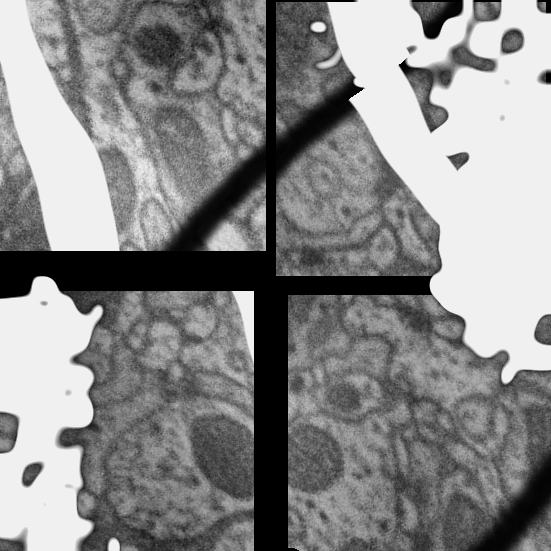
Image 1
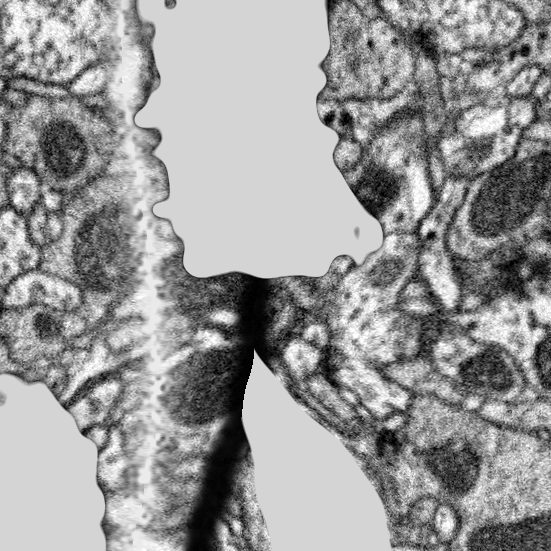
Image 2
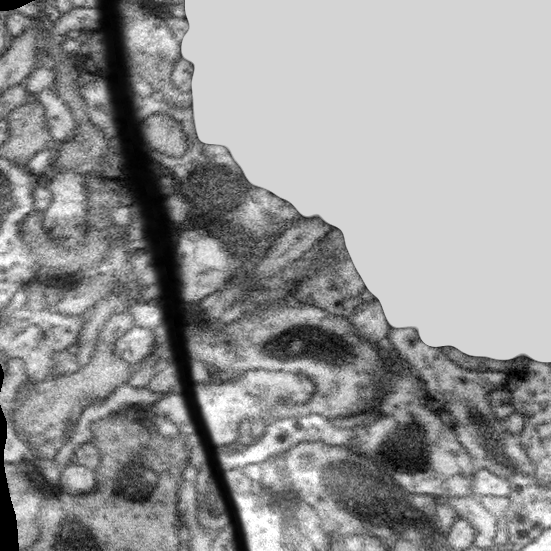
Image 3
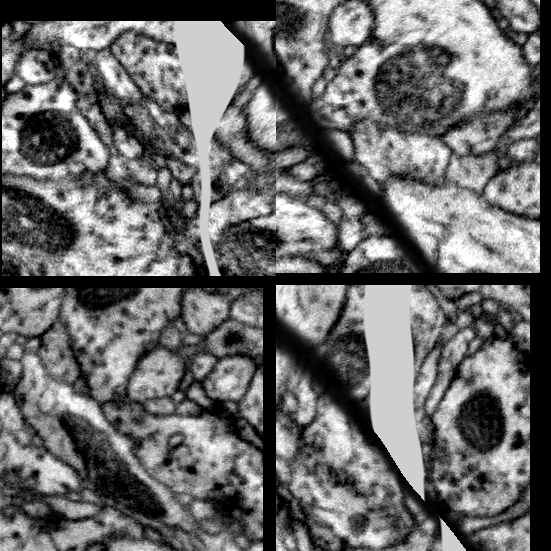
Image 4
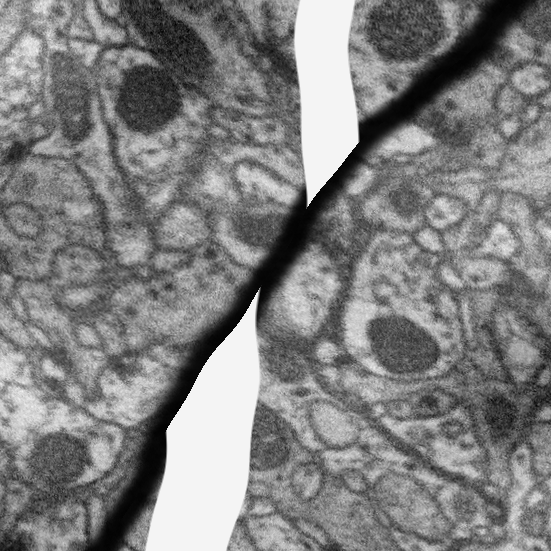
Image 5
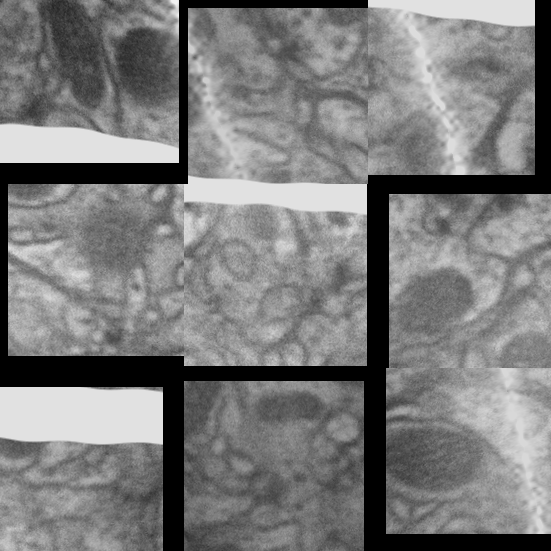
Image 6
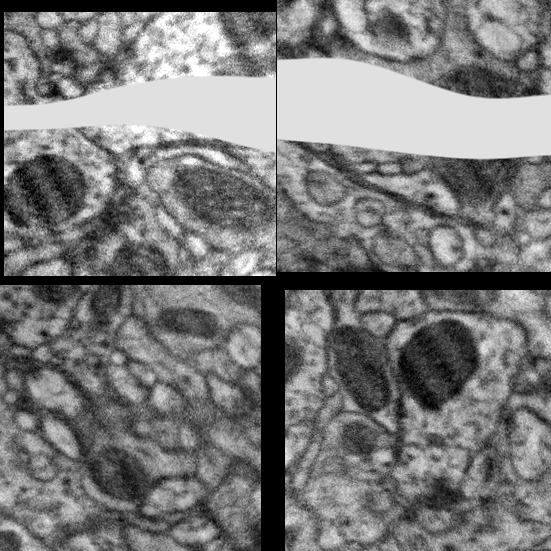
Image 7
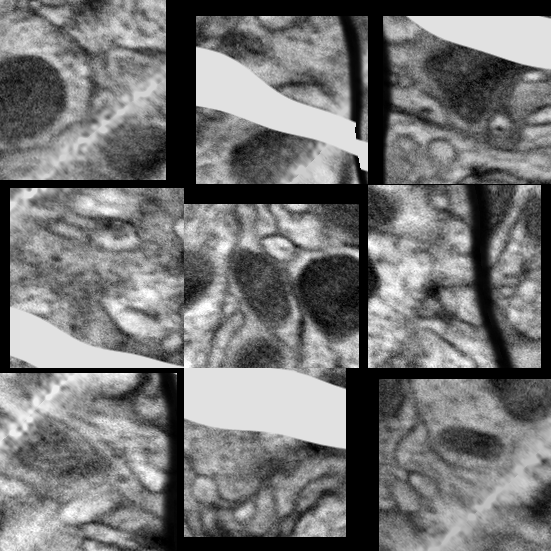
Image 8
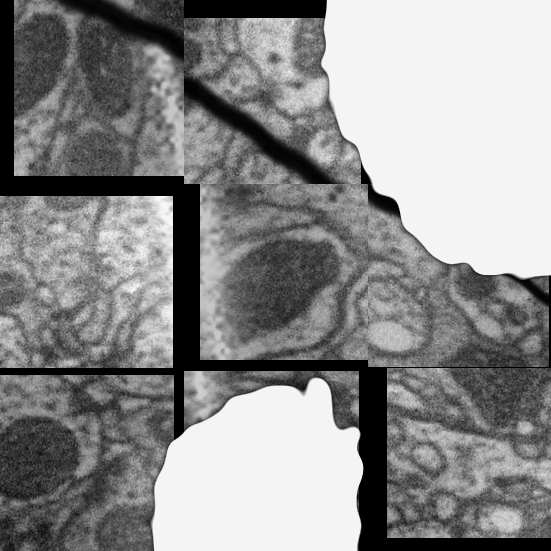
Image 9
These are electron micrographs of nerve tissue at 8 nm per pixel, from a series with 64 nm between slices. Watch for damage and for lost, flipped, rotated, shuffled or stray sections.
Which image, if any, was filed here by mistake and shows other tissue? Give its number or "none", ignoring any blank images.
4

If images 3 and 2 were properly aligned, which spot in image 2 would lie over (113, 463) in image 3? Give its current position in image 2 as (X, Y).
(438, 484)

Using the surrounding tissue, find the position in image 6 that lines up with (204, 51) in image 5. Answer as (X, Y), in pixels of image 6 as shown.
(215, 31)

